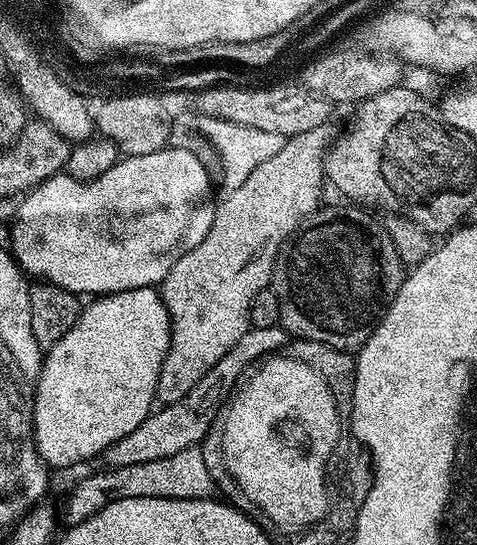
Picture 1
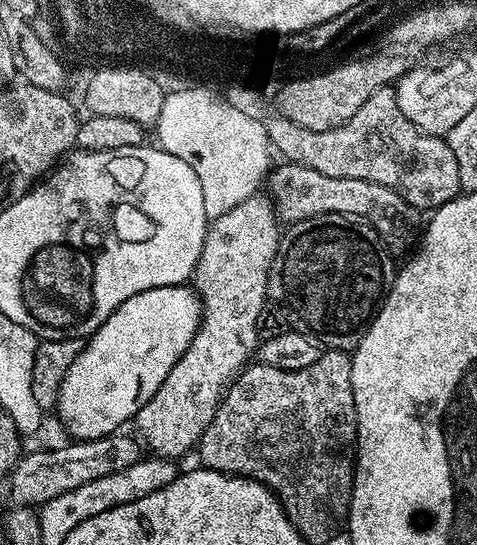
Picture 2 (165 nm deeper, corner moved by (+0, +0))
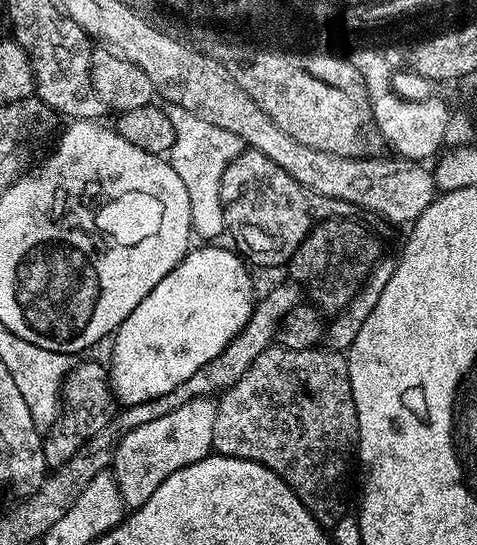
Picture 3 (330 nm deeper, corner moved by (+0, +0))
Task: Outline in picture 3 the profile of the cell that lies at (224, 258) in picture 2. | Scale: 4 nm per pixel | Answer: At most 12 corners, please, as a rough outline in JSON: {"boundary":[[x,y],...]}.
{"boundary":[[217,401],[121,438],[110,468],[129,509],[213,451]]}

